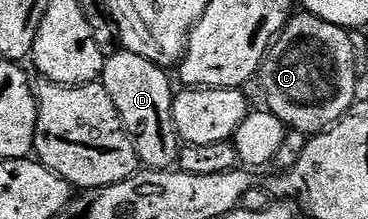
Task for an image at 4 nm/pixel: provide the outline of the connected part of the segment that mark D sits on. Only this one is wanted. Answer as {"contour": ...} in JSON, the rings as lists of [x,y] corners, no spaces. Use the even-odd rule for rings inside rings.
{"contour":[[[119,48],[115,54],[109,55],[102,63],[100,84],[112,96],[112,104],[116,104],[116,112],[136,148],[139,163],[147,170],[169,170],[177,163],[180,139],[176,132],[176,124],[172,120],[172,104],[175,87],[170,87],[170,78],[163,67],[152,60],[144,60],[144,56],[136,56],[136,52]]]}

